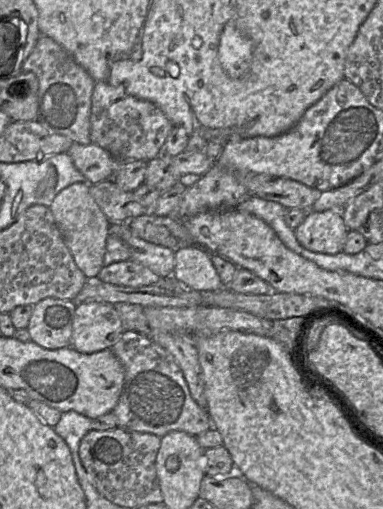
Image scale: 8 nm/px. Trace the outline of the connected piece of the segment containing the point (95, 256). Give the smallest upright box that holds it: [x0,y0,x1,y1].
[49,181,111,279]

